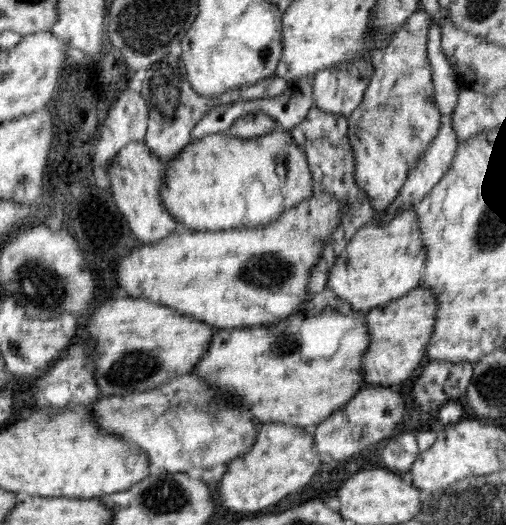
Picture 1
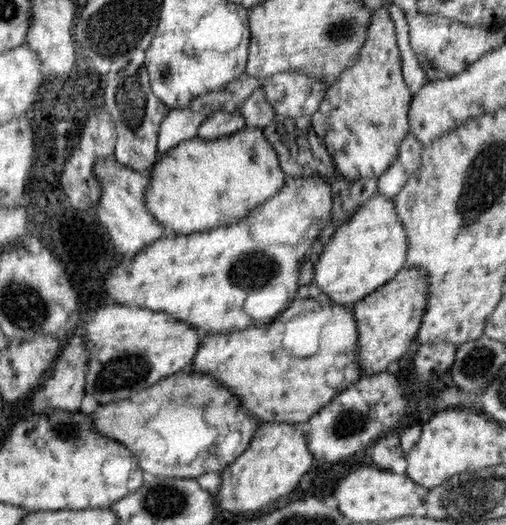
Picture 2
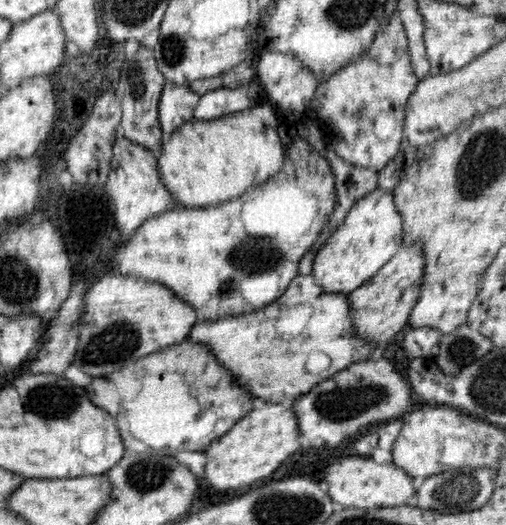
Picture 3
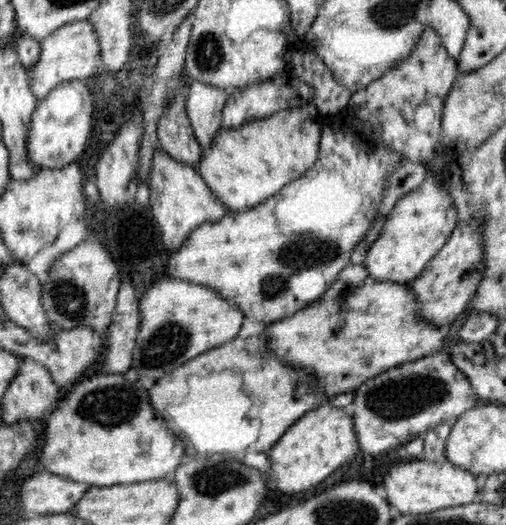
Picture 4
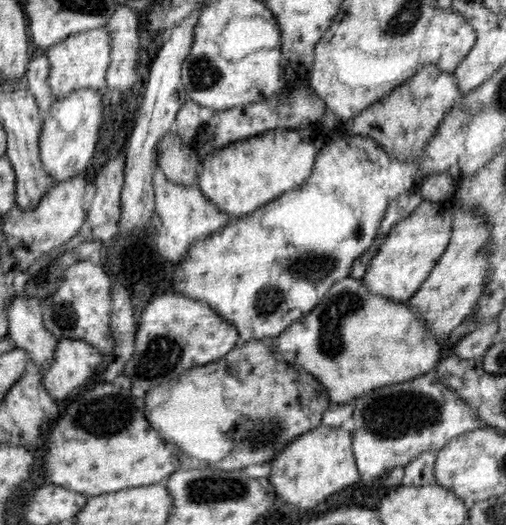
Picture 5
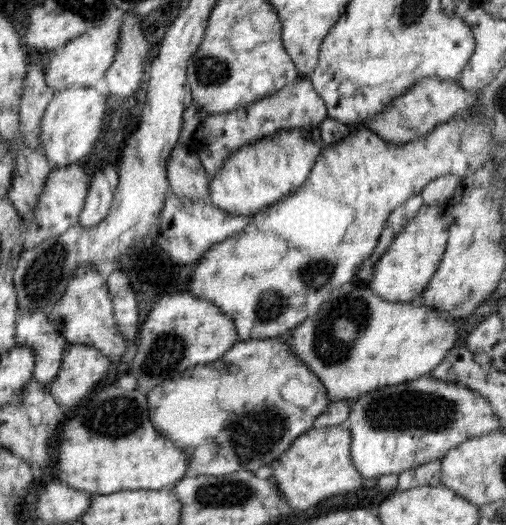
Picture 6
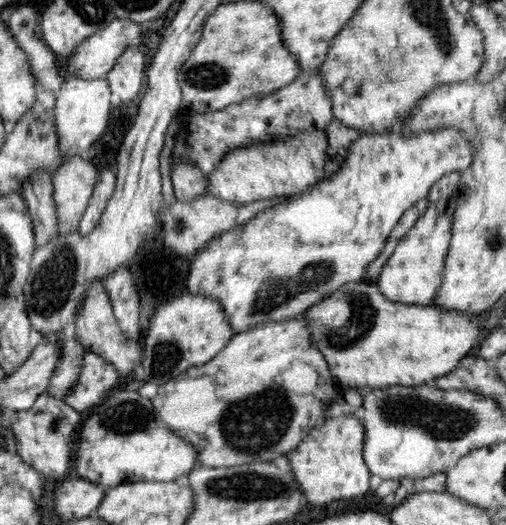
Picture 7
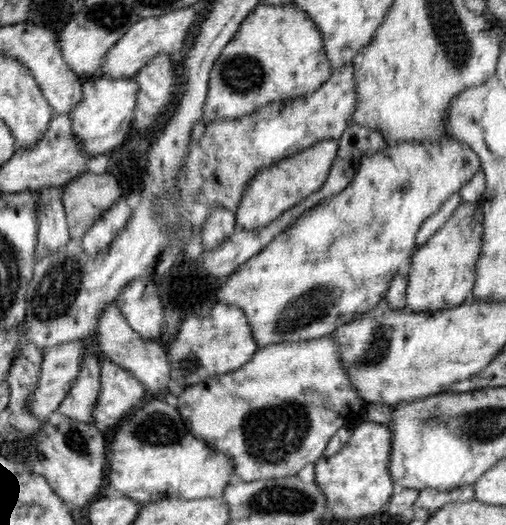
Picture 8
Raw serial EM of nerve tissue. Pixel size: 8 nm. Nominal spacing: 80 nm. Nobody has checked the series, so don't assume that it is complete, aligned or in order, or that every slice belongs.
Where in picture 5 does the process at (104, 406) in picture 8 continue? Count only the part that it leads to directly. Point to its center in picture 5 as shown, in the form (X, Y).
(76, 361)

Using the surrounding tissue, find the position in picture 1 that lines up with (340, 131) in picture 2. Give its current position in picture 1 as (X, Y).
(371, 136)

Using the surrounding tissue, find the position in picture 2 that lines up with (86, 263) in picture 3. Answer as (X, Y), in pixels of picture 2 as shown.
(95, 292)

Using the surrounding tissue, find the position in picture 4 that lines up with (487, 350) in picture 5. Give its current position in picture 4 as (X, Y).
(501, 326)

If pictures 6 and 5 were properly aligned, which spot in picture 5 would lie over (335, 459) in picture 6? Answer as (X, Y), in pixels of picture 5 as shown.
(344, 460)

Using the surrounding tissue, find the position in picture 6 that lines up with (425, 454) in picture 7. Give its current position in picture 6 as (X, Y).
(422, 450)

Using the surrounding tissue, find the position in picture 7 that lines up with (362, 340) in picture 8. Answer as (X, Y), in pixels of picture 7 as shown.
(345, 317)

